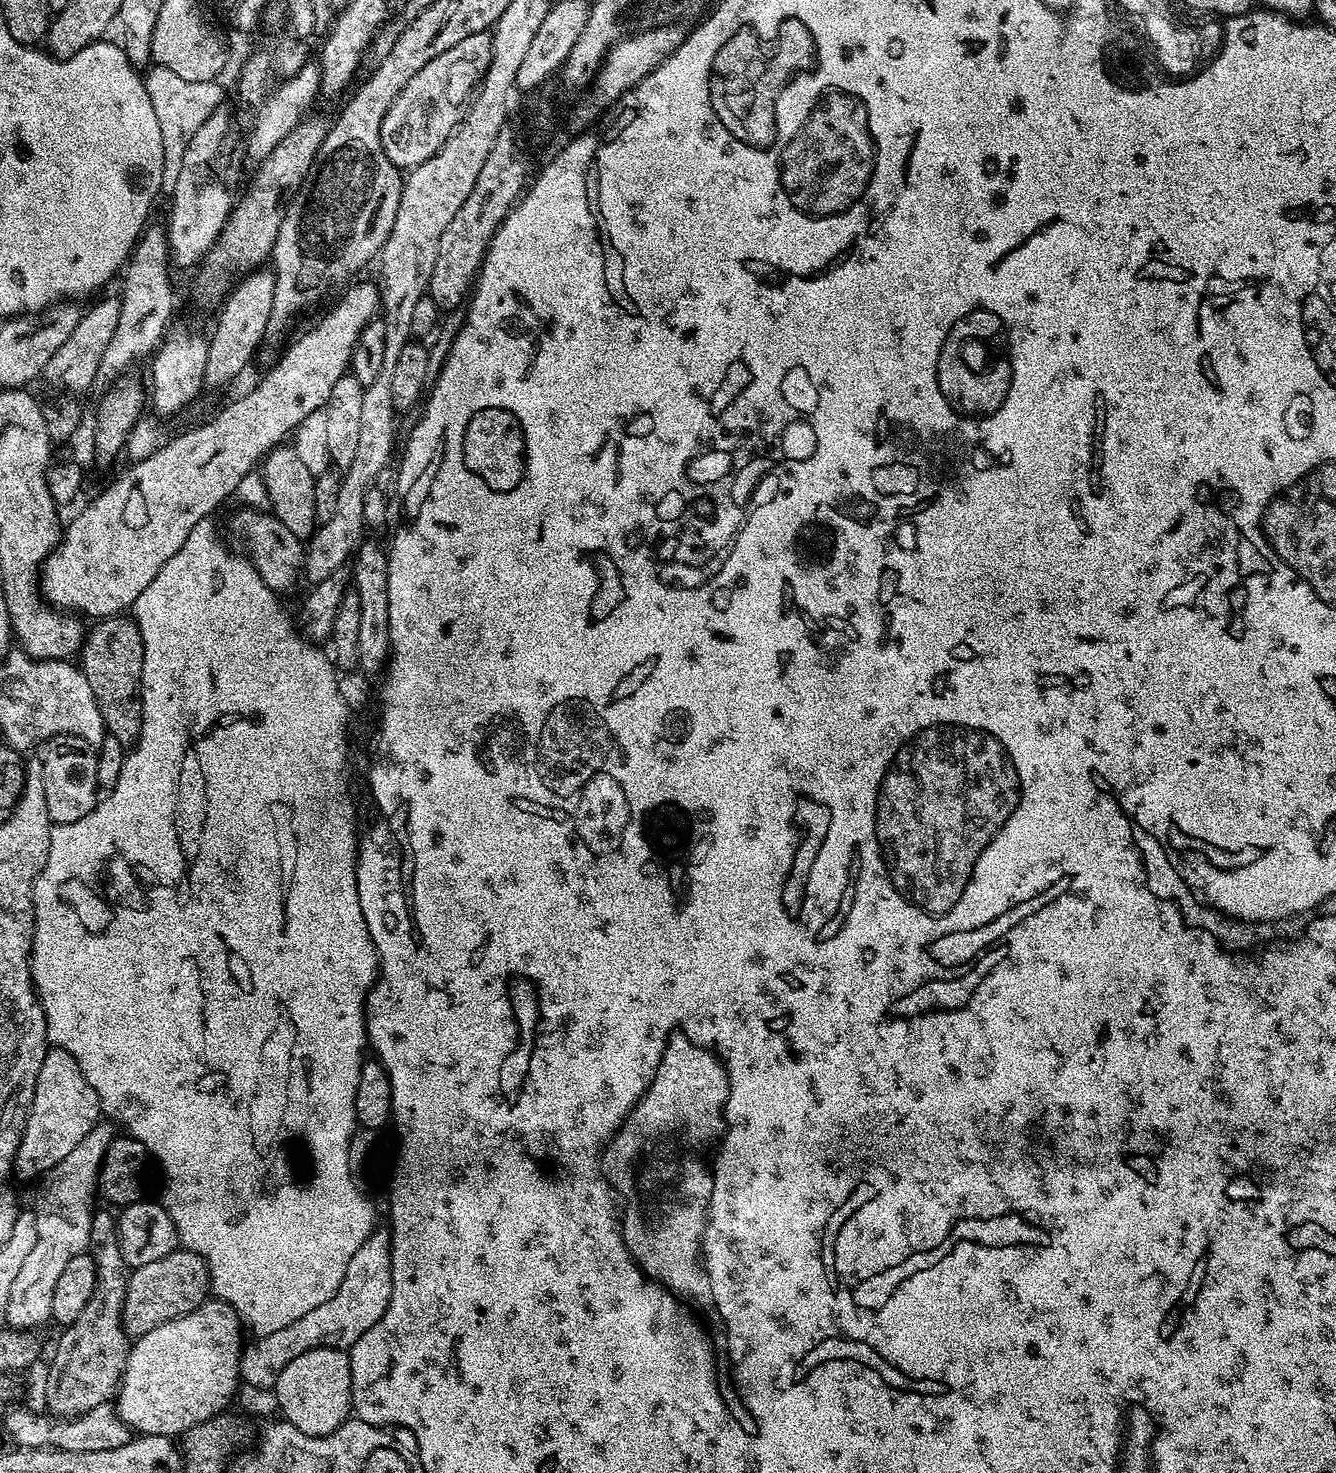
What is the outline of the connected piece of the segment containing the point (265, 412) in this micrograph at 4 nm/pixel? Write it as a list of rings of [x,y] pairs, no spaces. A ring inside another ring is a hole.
[[[372,282],[354,285],[309,332],[302,333],[281,354],[280,361],[245,396],[230,401],[213,420],[173,440],[171,437],[150,458],[129,463],[129,468],[105,492],[98,493],[69,524],[67,521],[60,543],[44,559],[40,573],[40,591],[45,601],[57,610],[85,617],[119,617],[127,613],[138,594],[154,582],[154,574],[184,548],[190,530],[209,519],[227,496],[235,497],[242,478],[253,475],[252,467],[255,464],[257,467],[272,449],[281,447],[308,414],[324,407],[335,382],[349,371],[358,338],[380,311],[377,285]]]

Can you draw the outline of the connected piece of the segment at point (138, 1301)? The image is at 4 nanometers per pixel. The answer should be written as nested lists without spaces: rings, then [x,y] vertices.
[[[177,1250],[166,1254],[166,1258],[158,1258],[158,1262],[146,1262],[146,1266],[131,1269],[120,1319],[125,1332],[135,1338],[192,1312],[209,1296],[208,1265],[204,1259],[193,1252]]]

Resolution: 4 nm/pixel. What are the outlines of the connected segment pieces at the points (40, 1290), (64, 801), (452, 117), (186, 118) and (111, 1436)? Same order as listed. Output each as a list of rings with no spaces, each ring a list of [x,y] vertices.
[[[108,1122],[97,1123],[96,1127],[58,1162],[56,1168],[45,1172],[39,1181],[40,1193],[36,1196],[36,1221],[38,1222],[38,1243],[27,1256],[24,1265],[14,1277],[14,1287],[10,1289],[10,1306],[8,1307],[8,1324],[16,1330],[32,1330],[45,1321],[52,1320],[52,1303],[54,1302],[54,1285],[58,1274],[70,1258],[85,1255],[92,1239],[92,1203],[98,1200],[100,1167],[106,1150],[114,1139],[113,1125]]]
[[[56,736],[43,745],[42,786],[46,786],[46,810],[53,825],[78,822],[78,818],[86,818],[90,810],[96,808],[97,749],[91,744],[82,742],[82,738],[73,736]]]
[[[479,32],[470,38],[462,38],[458,46],[450,46],[446,54],[438,54],[434,62],[426,62],[422,70],[408,77],[406,86],[401,88],[380,123],[382,150],[394,167],[414,169],[439,151],[463,119],[466,105],[473,99],[473,93],[491,62],[491,50],[491,35]]]
[[[156,64],[147,69],[144,76],[146,94],[150,94],[150,106],[154,106],[154,115],[158,117],[158,127],[162,129],[162,150],[164,151],[164,188],[171,190],[178,182],[178,170],[182,166],[182,154],[190,138],[223,104],[224,92],[216,80],[204,82],[186,82],[166,66]]]
[[[106,1403],[86,1411],[80,1416],[59,1418],[48,1414],[40,1415],[33,1409],[24,1407],[10,1411],[4,1426],[7,1434],[15,1441],[17,1447],[24,1448],[56,1448],[64,1452],[81,1452],[94,1450],[112,1450],[125,1445],[132,1437],[131,1428],[117,1415],[115,1405]]]

